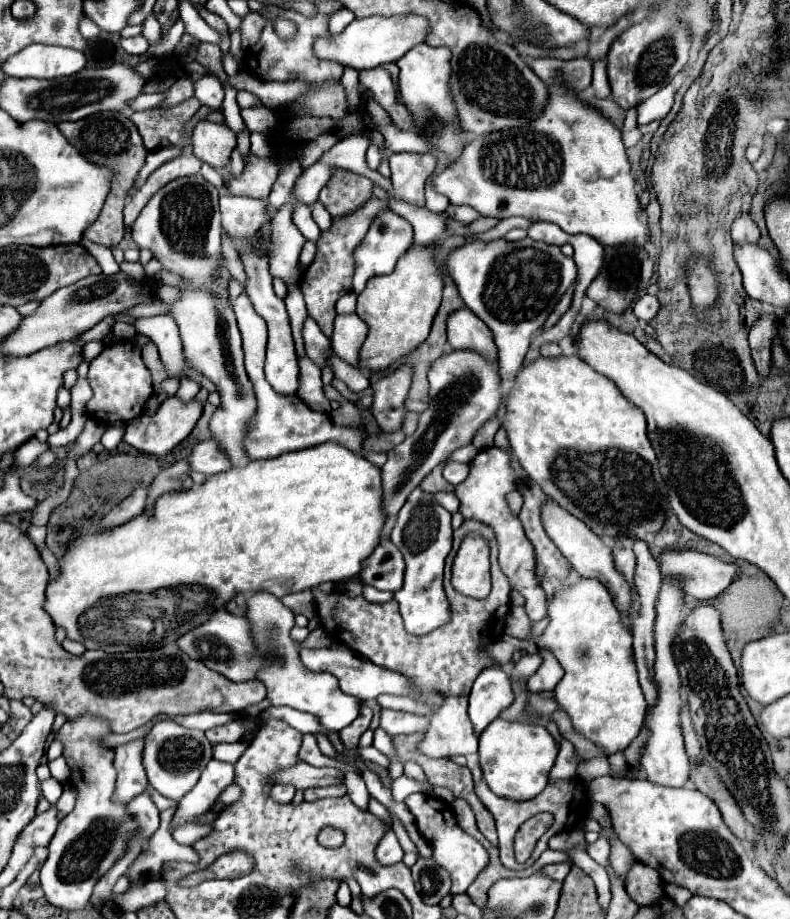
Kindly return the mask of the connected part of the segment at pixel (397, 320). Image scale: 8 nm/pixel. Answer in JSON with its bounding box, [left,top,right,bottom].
[357,244,443,372]

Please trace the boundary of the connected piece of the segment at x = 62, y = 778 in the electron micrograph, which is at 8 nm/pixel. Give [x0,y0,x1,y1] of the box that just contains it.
[49,758,69,784]

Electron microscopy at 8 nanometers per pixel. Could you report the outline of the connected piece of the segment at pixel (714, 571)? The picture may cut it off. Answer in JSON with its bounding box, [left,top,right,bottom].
[659,550,737,600]

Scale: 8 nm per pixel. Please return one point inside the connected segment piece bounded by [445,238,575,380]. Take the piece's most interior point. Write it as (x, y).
(512, 286)

